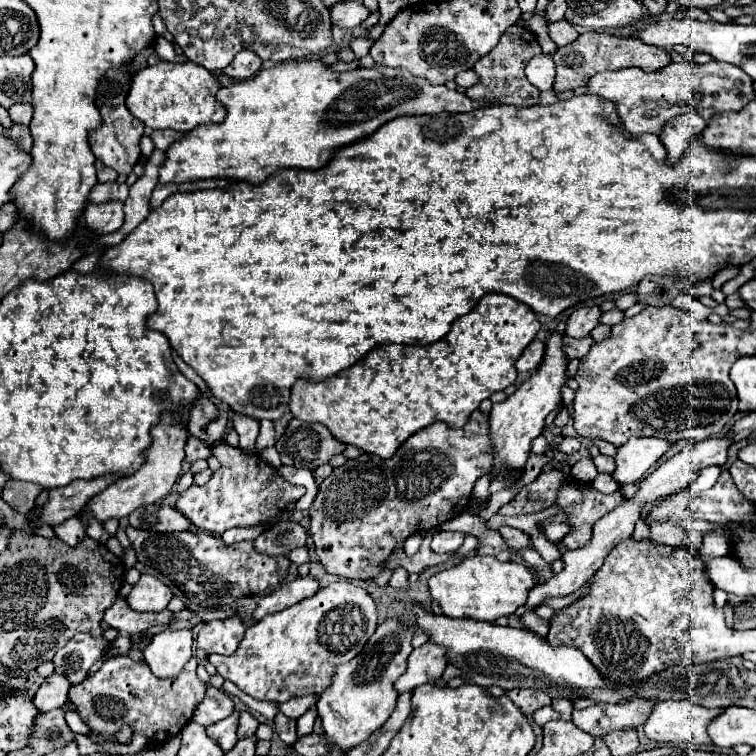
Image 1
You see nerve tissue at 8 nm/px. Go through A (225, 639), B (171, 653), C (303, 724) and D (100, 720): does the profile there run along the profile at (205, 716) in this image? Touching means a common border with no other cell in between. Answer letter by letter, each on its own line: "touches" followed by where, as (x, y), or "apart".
A: apart
B: apart
C: apart
D: touches (200, 701)

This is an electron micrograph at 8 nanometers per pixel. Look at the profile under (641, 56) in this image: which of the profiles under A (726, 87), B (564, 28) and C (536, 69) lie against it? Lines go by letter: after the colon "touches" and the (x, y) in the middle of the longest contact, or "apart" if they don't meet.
A: touches (625, 68)
B: touches (569, 42)
C: touches (555, 71)

